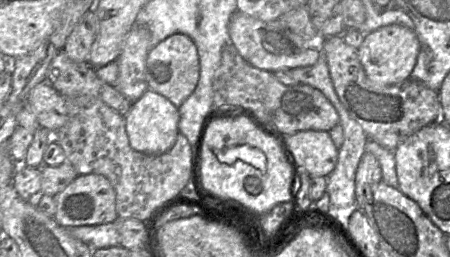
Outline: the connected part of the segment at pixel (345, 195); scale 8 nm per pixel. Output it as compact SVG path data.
M334 106L343 128L344 141L338 150L334 170L327 177L326 191L333 208L347 207L356 203L355 177L365 151L367 136L362 127L350 116L343 106Z

